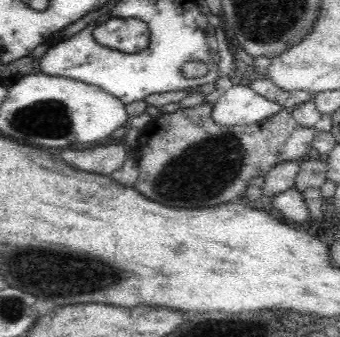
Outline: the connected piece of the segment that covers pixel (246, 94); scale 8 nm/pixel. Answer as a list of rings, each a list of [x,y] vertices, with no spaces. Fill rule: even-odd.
[[[232,86],[212,104],[212,119],[220,126],[249,126],[284,108],[281,104],[256,94],[249,86]]]

